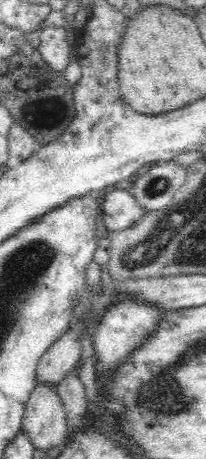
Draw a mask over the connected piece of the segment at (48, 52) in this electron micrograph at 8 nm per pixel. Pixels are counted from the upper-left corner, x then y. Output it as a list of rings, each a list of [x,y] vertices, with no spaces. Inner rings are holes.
[[[45,26],[41,29],[41,45],[38,53],[53,74],[63,74],[69,66],[70,51],[65,41],[65,30],[61,26]]]

